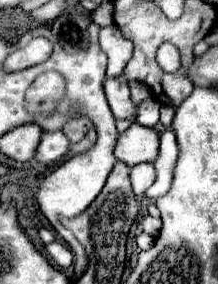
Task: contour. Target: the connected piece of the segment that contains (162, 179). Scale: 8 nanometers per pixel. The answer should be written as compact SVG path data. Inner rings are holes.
M165 129L165 131L161 133L161 149L159 149L158 158L154 162L155 169L157 169L157 179L155 179L155 183L145 191L145 197L157 199L157 197L165 195L165 191L169 191L178 152L175 133L173 133L171 129Z

